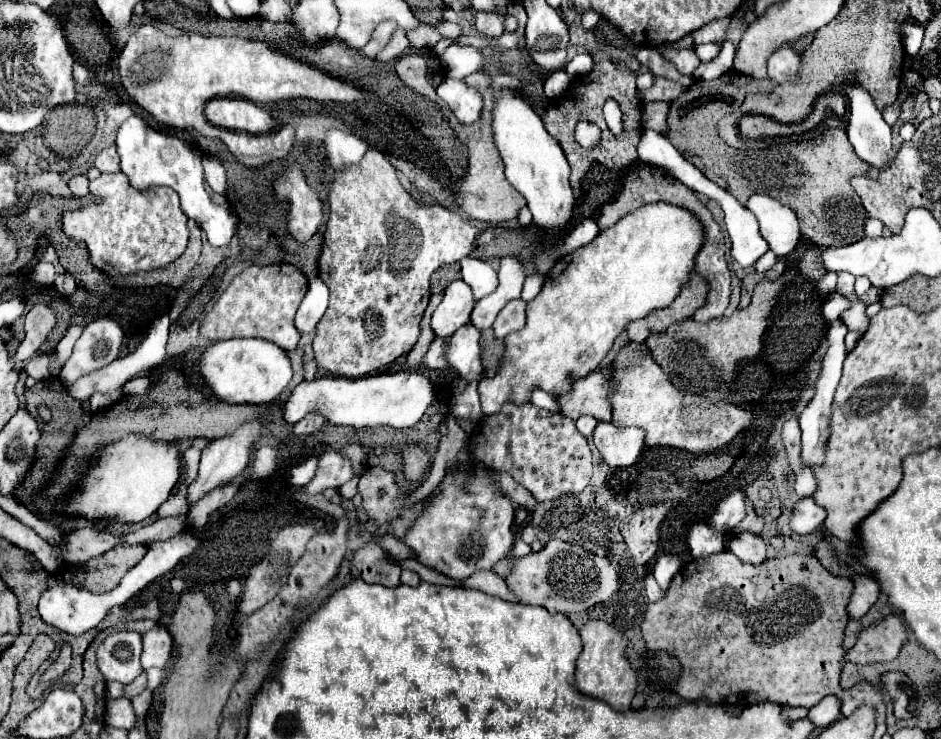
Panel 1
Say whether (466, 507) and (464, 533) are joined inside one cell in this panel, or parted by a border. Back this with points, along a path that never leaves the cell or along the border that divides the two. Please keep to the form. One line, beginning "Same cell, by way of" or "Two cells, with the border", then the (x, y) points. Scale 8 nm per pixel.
Same cell, by way of (463, 520)

